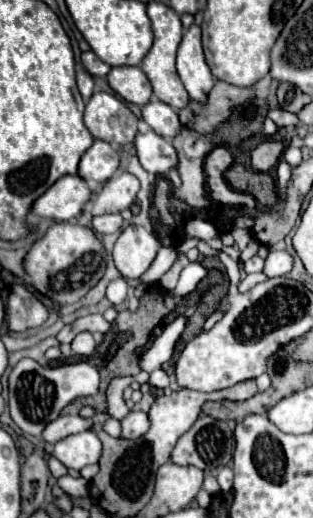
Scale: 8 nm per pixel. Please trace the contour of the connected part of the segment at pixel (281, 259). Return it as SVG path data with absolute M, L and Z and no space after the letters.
M271 251L265 259L263 273L267 277L283 277L293 269L293 255L289 251Z

